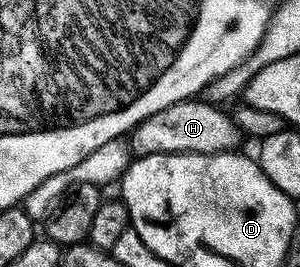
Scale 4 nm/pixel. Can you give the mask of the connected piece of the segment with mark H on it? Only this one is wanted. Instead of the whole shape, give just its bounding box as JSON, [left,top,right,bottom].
[130,99,242,157]

